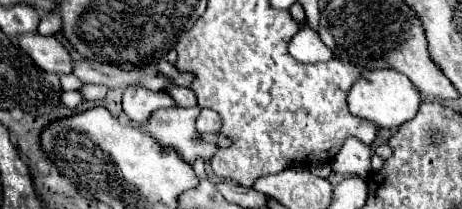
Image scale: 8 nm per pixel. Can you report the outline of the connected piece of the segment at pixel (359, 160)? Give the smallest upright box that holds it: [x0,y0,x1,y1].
[333,139,371,179]

